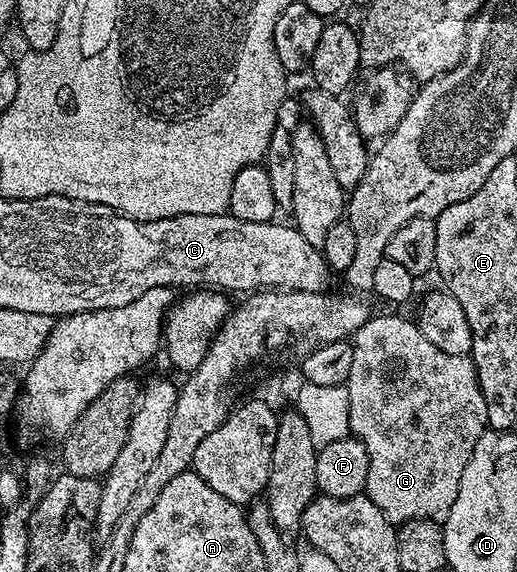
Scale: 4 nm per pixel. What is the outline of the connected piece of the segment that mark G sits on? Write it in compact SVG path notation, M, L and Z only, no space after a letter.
M374 314L365 324L351 336L353 356L351 357L351 373L347 380L349 388L349 430L352 438L358 439L367 449L369 464L367 465L367 481L364 494L369 496L375 505L379 505L382 513L390 523L400 525L416 519L435 519L443 521L451 513L451 505L455 505L455 497L459 494L459 481L463 478L463 469L467 469L467 461L471 461L471 453L475 449L475 441L489 427L487 417L487 401L483 401L483 389L479 385L477 370L469 355L452 355L443 353L443 349L431 345L427 337L418 329L412 318L404 319L401 315Z

